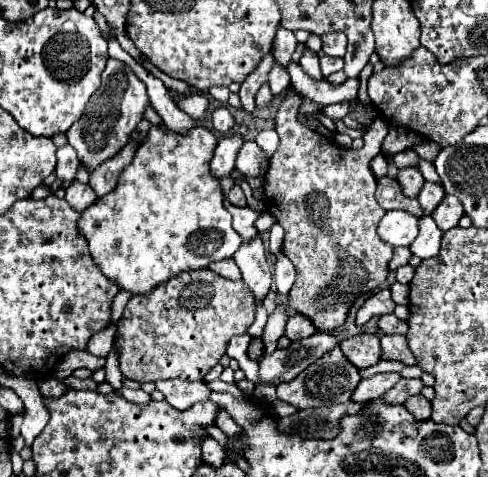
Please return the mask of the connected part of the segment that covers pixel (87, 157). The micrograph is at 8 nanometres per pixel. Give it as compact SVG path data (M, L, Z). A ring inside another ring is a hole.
M109 59L103 71L103 83L93 93L93 99L89 99L89 107L85 107L85 115L81 115L81 119L73 123L73 127L67 131L69 145L75 147L79 161L87 167L87 171L97 167L97 163L111 159L125 147L131 131L143 119L143 111L147 105L149 105L149 97L145 83L133 73L129 65L117 59Z

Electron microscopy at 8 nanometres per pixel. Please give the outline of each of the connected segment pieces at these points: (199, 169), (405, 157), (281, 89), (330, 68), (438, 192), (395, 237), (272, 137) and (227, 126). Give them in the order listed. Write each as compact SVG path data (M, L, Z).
M165 123L151 125L147 137L139 143L133 161L119 175L117 185L93 205L81 211L79 233L89 243L89 253L101 273L131 295L147 295L159 283L191 269L207 269L209 263L231 257L241 245L239 233L231 225L231 213L225 207L221 179L211 175L209 163L217 147L217 135L201 125L187 133L177 133Z
M407 149L407 151L399 151L399 153L395 153L393 155L393 163L399 167L399 169L403 169L403 167L417 167L417 153L415 151L411 151L411 149Z
M276 61L269 71L269 85L271 85L272 95L283 95L286 89L291 86L288 71L278 65Z
M323 55L323 57L321 57L321 71L323 71L323 75L325 75L325 77L329 77L331 73L341 71L341 69L343 69L343 59L327 57L327 55Z
M425 181L423 187L419 189L417 201L423 207L423 213L431 215L433 207L437 207L437 203L441 203L443 197L445 197L445 189L443 189L441 183L429 183L429 181Z
M401 209L387 211L377 225L377 235L391 247L411 245L413 239L417 237L417 233L419 233L417 217L409 215L407 211L401 211Z
M261 131L261 133L257 133L255 143L257 143L267 155L273 155L275 149L277 149L277 145L279 145L279 135L277 135L275 131Z
M217 107L213 113L211 113L211 121L213 121L213 127L215 127L215 131L219 131L219 133L229 133L231 129L233 129L233 125L235 125L235 119L233 119L233 115L229 113L229 109L227 107Z

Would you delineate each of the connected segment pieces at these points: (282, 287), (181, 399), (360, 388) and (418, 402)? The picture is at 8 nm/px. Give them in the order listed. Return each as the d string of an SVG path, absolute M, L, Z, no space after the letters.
M279 253L277 261L275 261L275 287L277 287L277 293L289 293L293 283L295 283L295 277L297 277L297 271L295 271L293 263L283 253Z
M167 379L157 381L157 389L165 395L167 403L175 409L187 409L197 401L207 401L211 397L211 389L205 381L181 381L181 379Z
M377 373L377 375L369 377L369 379L363 379L363 381L357 385L355 393L353 393L353 401L365 403L365 401L369 401L369 399L379 399L379 397L383 397L399 379L401 379L399 373Z
M421 393L409 397L405 401L405 407L409 407L409 411L413 411L413 415L417 419L429 419L431 417L431 401L427 397L423 397Z

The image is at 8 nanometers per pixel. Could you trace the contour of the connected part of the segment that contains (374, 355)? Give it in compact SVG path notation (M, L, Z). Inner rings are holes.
M359 333L353 337L347 337L341 343L341 351L351 359L353 365L359 369L371 367L381 361L381 343L379 335L375 333Z

